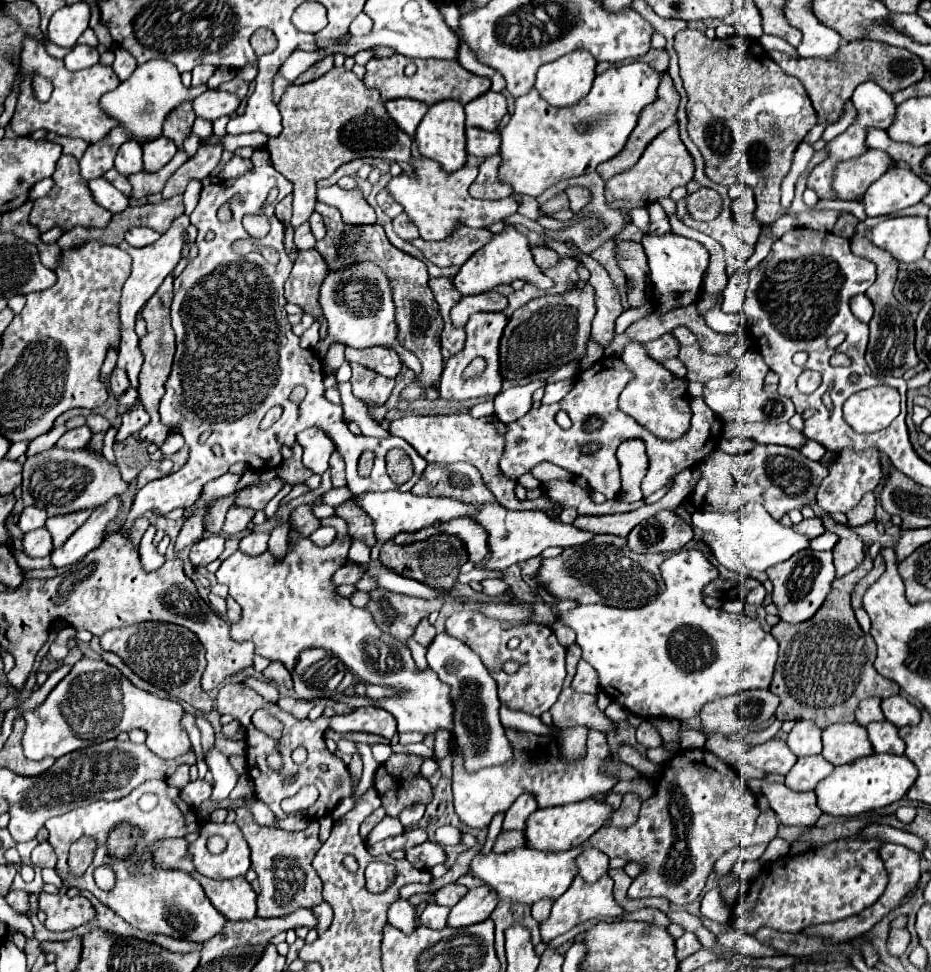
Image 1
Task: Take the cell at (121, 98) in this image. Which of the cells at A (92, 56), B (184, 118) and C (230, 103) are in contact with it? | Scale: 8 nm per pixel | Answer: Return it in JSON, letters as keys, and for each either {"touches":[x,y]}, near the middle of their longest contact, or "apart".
{"A":"apart","B":{"touches":[170,112]},"C":{"touches":[200,94]}}

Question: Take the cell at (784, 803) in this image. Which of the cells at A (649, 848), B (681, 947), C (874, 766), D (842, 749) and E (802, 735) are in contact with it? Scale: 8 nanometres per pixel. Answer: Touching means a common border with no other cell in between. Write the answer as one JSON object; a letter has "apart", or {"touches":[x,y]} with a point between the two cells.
{"A":{"touches":[749,789]},"B":"apart","C":{"touches":[816,801]},"D":"apart","E":"apart"}

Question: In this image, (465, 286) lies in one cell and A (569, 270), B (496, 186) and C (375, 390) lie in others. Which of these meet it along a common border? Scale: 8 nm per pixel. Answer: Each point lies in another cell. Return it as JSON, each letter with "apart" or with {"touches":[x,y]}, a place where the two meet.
{"A":{"touches":[552,280]},"B":"apart","C":"apart"}

